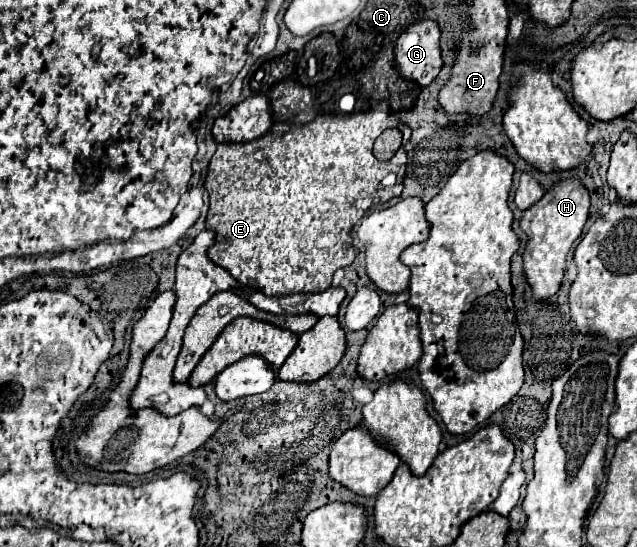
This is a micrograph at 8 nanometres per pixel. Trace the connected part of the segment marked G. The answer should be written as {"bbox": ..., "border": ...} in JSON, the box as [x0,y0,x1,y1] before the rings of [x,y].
{"bbox":[394,20,442,88],"border":[[[422,20],[422,22],[408,26],[408,30],[404,30],[400,34],[400,38],[396,40],[396,46],[394,46],[394,62],[400,70],[400,74],[406,80],[412,80],[422,88],[428,86],[442,70],[442,54],[440,54],[438,42],[440,42],[440,28],[434,20]]]}

